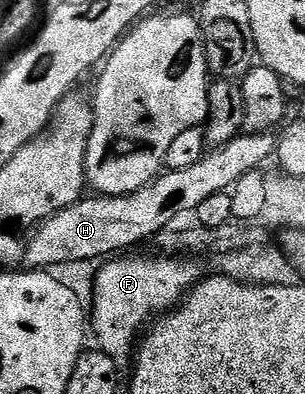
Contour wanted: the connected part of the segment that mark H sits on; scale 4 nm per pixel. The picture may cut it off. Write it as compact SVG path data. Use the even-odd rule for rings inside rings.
M263 132L252 134L242 134L236 136L227 146L210 151L201 157L200 164L187 166L187 170L175 170L174 172L165 170L157 179L138 192L132 192L127 196L103 196L100 194L90 195L82 198L69 208L64 208L62 212L57 212L50 220L45 221L28 237L23 255L23 264L29 270L48 270L56 263L77 262L79 259L113 258L124 248L133 248L136 244L141 244L144 240L152 241L155 236L165 229L168 229L180 216L196 213L201 202L206 201L211 195L220 192L228 193L233 185L249 171L255 171L265 166L268 160L272 161L275 156L275 140L272 135Z

